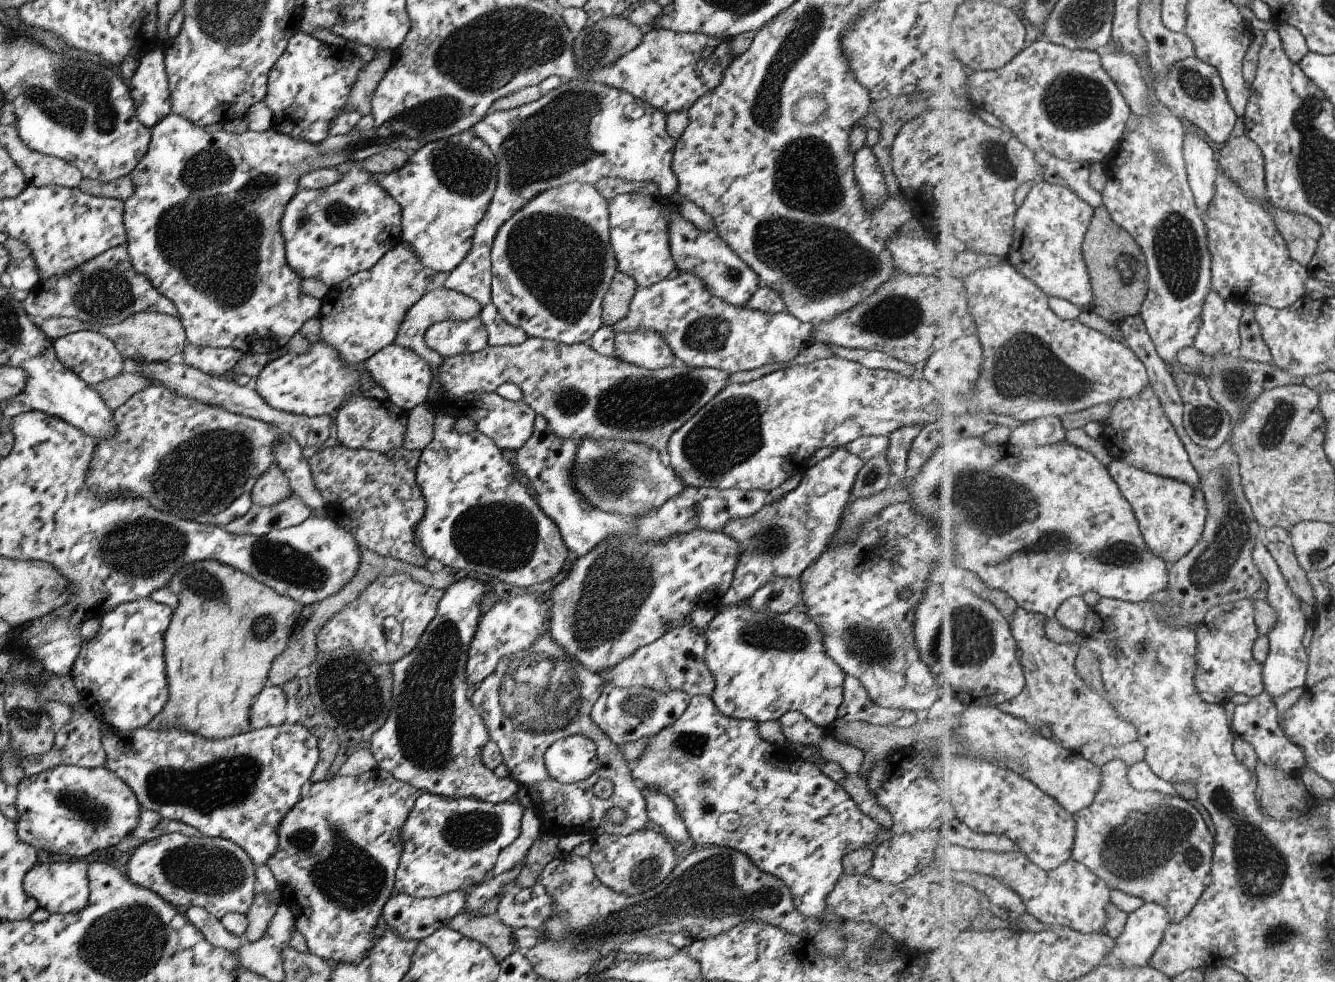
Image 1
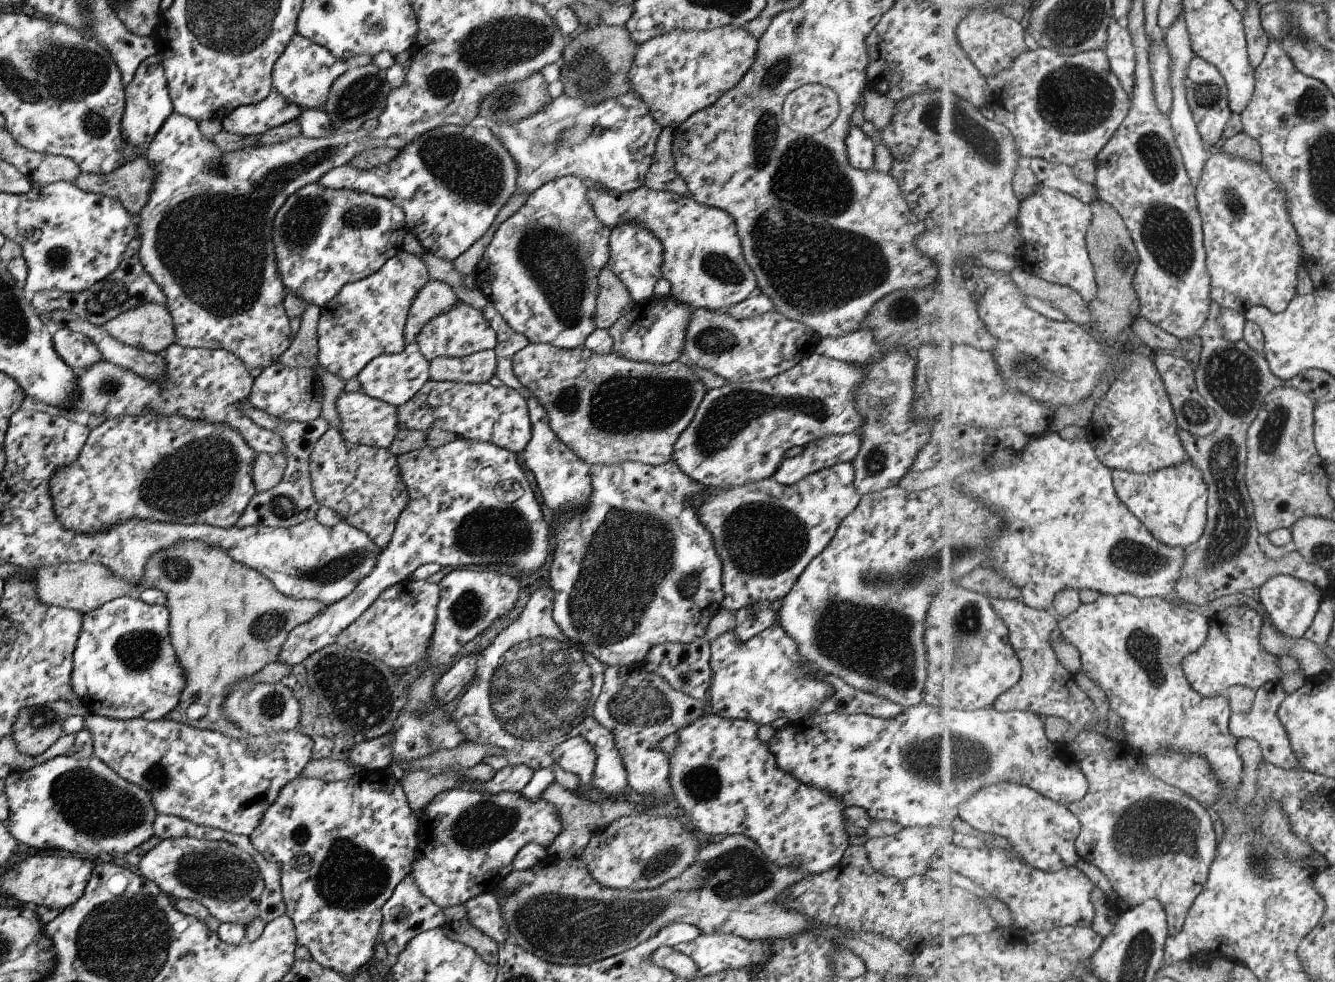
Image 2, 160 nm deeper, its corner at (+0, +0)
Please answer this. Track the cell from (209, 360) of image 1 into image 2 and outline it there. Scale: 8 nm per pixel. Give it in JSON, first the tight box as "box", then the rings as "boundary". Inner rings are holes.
{"box":[67,343,283,453],"boundary":[[[171,343],[161,353],[164,377],[148,379],[130,370],[99,359],[81,374],[75,375],[78,397],[70,402],[67,412],[113,417],[137,417],[151,413],[164,417],[180,415],[190,421],[225,423],[241,434],[245,444],[256,453],[283,453],[282,438],[273,431],[257,426],[241,409],[246,404],[251,383],[249,370],[232,353],[223,349],[196,349]]]}

